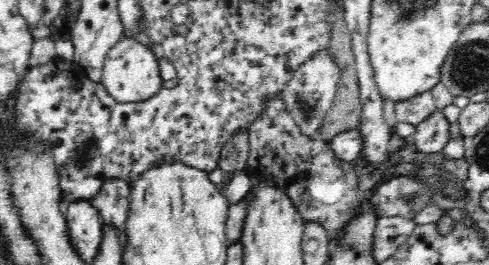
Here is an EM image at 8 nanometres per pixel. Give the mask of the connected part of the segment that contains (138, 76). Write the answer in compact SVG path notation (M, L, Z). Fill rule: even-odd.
M124 37L107 53L103 63L101 83L107 93L118 103L142 101L154 96L162 89L162 76L158 69L158 58L148 46L134 40L132 37Z

